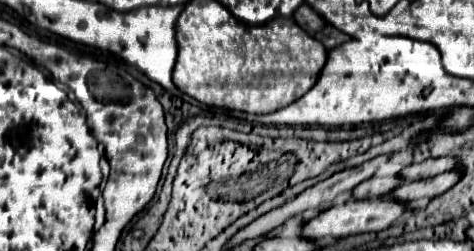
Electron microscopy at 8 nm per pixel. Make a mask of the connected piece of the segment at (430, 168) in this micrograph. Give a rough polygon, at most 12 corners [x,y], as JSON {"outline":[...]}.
{"outline":[[455,157],[427,159],[401,171],[405,181],[425,179],[457,167]]}

